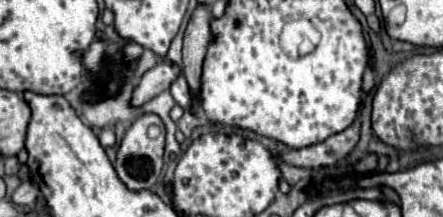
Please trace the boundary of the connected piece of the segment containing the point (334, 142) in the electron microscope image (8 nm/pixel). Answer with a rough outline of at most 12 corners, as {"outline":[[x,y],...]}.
{"outline":[[360,114],[354,124],[328,140],[282,150],[280,162],[300,168],[332,166],[358,142]]}

